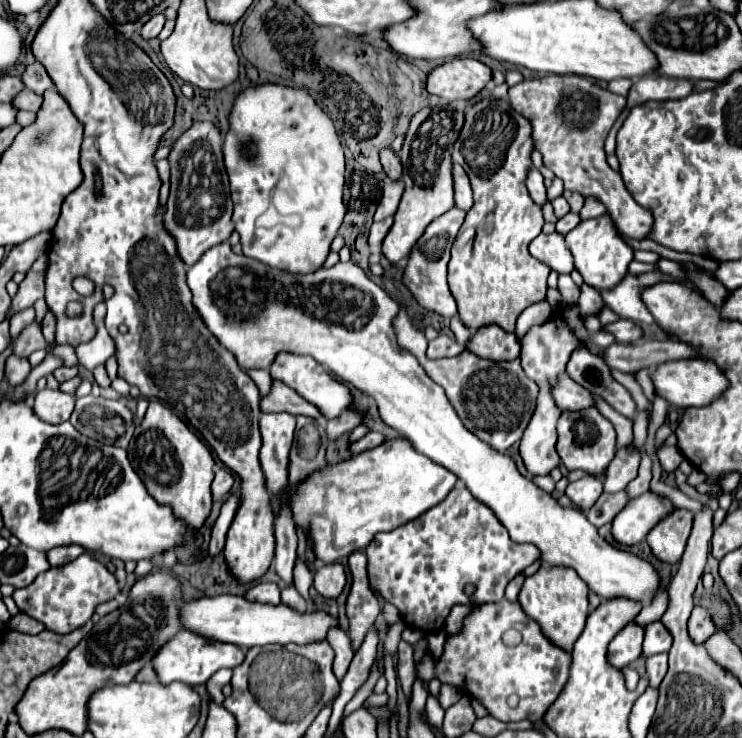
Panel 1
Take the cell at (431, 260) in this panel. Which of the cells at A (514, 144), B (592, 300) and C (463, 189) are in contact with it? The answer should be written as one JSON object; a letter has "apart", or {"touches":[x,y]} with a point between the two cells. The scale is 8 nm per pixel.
{"A":{"touches":[447,266]},"B":"apart","C":{"touches":[461,208]}}

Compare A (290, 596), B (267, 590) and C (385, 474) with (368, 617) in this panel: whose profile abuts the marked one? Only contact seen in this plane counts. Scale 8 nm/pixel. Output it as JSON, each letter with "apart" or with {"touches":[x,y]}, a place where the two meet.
{"A":"apart","B":"apart","C":{"touches":[354,551]}}

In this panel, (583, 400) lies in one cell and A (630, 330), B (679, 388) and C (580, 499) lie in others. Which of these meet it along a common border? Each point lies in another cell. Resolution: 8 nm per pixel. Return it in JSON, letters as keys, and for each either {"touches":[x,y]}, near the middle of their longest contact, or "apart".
{"A":"apart","B":"apart","C":"apart"}

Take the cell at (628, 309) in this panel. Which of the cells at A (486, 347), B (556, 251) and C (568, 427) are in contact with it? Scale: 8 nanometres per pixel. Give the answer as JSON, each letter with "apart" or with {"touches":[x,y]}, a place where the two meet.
{"A":"apart","B":"apart","C":"apart"}

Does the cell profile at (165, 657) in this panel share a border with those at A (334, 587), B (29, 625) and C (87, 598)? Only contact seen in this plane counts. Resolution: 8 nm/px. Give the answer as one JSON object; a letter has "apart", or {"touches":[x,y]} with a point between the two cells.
{"A":"apart","B":"apart","C":"apart"}

